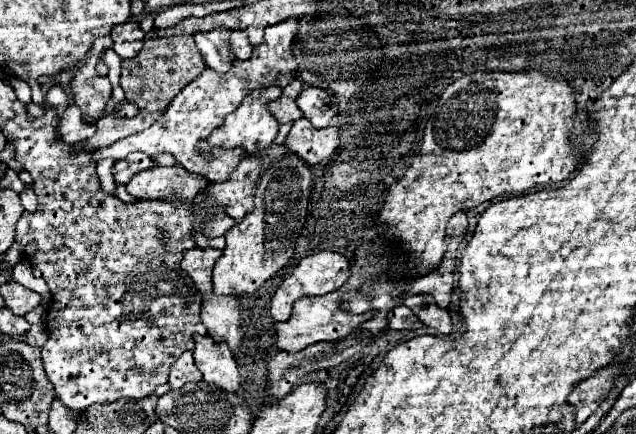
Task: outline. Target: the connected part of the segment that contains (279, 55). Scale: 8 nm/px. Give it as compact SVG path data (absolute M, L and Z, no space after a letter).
M289 18L287 22L279 22L275 26L269 26L265 30L265 38L259 46L255 46L253 50L253 58L247 62L235 60L231 70L227 74L217 74L215 70L207 68L197 80L193 80L189 86L185 86L179 96L171 102L169 110L147 130L131 134L123 140L117 140L115 144L101 148L93 154L93 160L103 160L103 158L113 158L113 160L121 160L125 158L129 152L145 152L147 156L157 156L161 152L169 152L175 156L175 160L189 172L199 172L205 178L209 178L211 182L223 182L227 180L227 176L237 168L243 150L211 150L211 154L203 154L203 150L199 150L199 142L207 142L207 138L211 136L211 130L223 126L223 118L233 112L241 100L247 96L249 92L249 84L251 90L253 88L261 88L261 86L269 86L269 84L279 84L279 86L287 86L295 76L297 76L297 62L293 58L291 52L291 44L295 40L297 34L297 26L299 26L299 18Z

